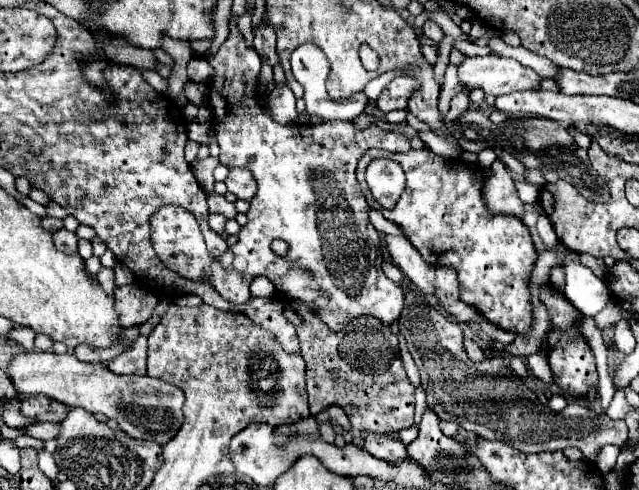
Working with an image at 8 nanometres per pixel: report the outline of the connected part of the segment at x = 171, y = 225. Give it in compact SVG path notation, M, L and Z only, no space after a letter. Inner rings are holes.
M230 20L230 36L228 40L222 44L222 48L212 56L212 58L206 58L212 66L214 66L214 78L210 80L210 106L214 108L214 120L212 120L212 128L214 128L214 134L218 138L218 144L220 144L220 162L227 166L229 169L239 167L248 168L256 182L258 182L258 192L256 196L250 200L250 210L248 210L248 224L242 226L240 230L240 242L236 242L234 246L228 248L226 254L222 254L220 258L210 258L208 250L206 250L206 244L200 230L198 222L194 220L194 216L188 212L188 210L180 210L178 206L164 206L158 210L158 214L154 214L152 218L152 246L154 250L158 252L158 256L162 258L162 262L172 268L174 272L178 272L180 276L188 278L188 280L194 280L194 282L208 282L222 298L226 298L228 302L232 304L242 304L242 302L248 302L250 300L250 292L248 292L248 286L252 282L252 278L256 276L266 276L270 278L270 282L276 286L278 292L284 292L288 294L292 300L300 300L300 302L306 302L306 306L310 306L312 310L318 312L318 316L322 318L322 322L326 322L326 326L330 326L332 332L340 332L344 330L354 318L360 318L360 316L368 316L368 318L378 318L384 326L392 326L400 312L402 312L402 304L404 304L404 292L402 288L388 280L382 272L382 250L378 248L380 246L380 234L376 232L376 228L370 224L368 220L368 204L360 192L360 186L358 186L358 180L356 180L356 166L358 166L358 160L364 156L364 152L368 152L370 148L380 148L380 150L388 150L388 152L406 152L410 150L410 140L402 134L396 134L396 132L390 132L390 130L384 130L384 128L378 128L378 126L370 126L366 130L356 130L350 122L326 122L326 124L318 124L318 126L282 126L282 124L276 124L266 112L264 112L264 98L258 96L258 72L260 72L260 56L254 52L254 48L248 48L242 34L238 32L236 28L236 20ZM318 166L324 166L324 174L318 172L316 168ZM274 238L282 238L284 242L288 242L290 250L288 250L288 256L276 256L270 248L270 242Z

